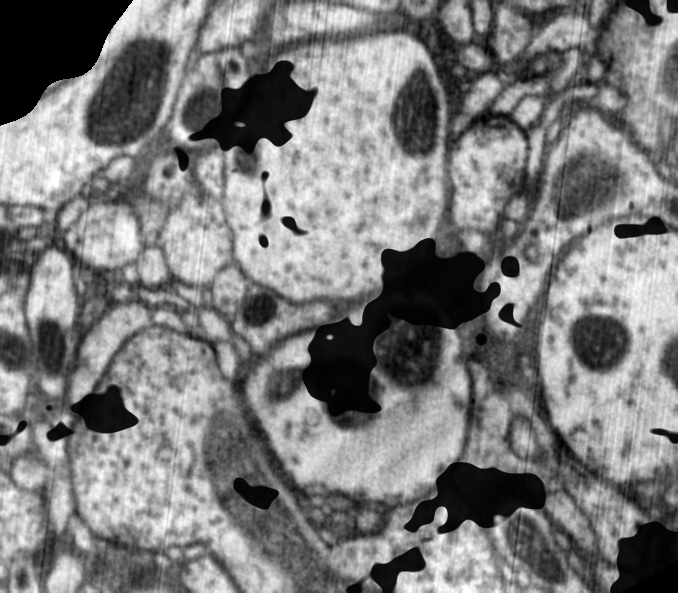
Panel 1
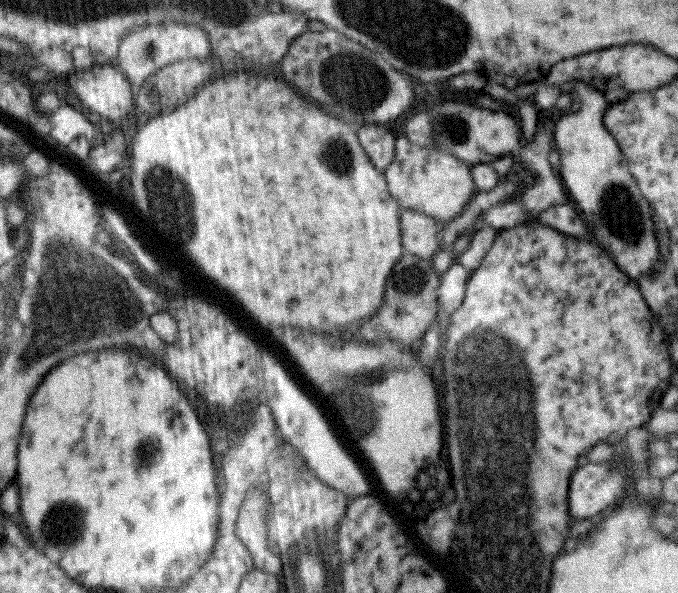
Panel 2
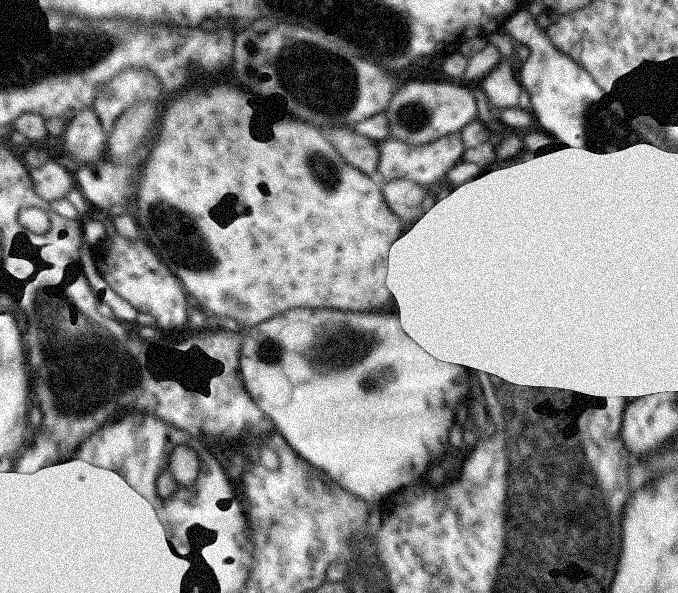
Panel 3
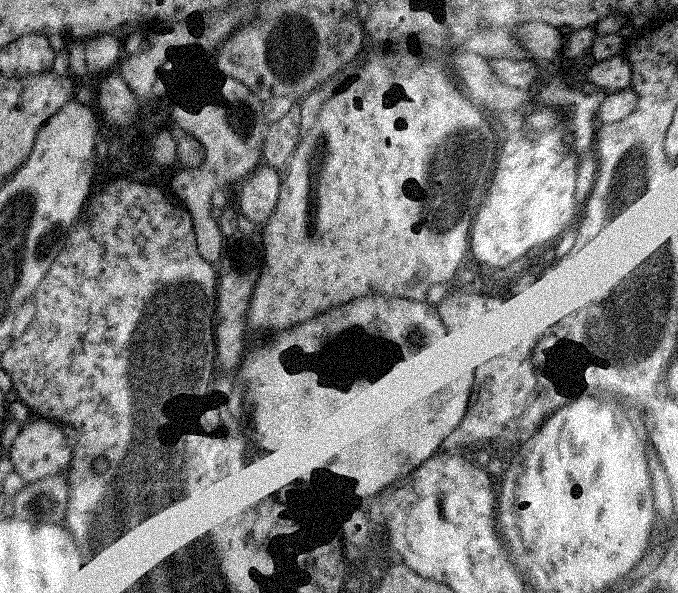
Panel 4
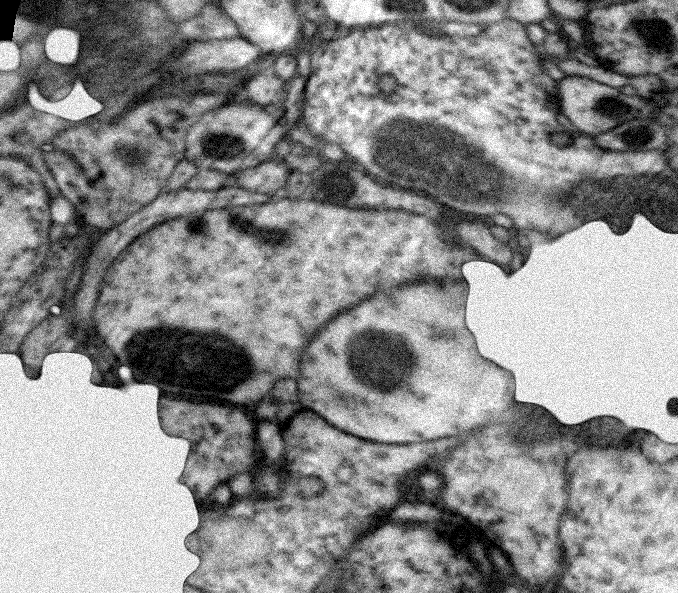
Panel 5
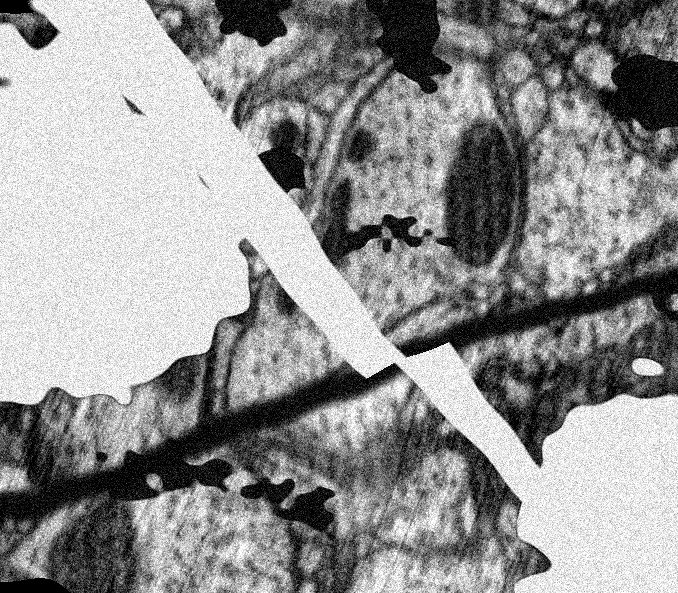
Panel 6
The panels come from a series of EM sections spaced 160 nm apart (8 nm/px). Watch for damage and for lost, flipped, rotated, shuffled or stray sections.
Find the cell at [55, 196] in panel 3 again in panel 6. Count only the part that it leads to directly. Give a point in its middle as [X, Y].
[594, 63]

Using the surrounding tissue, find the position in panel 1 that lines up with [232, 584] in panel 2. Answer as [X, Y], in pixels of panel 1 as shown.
[584, 495]

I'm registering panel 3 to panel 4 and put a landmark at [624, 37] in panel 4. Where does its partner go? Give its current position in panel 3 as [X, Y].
[30, 134]

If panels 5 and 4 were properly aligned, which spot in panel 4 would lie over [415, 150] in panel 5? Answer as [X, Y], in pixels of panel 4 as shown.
[173, 312]

